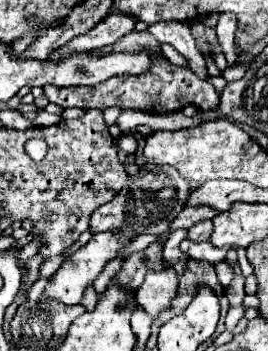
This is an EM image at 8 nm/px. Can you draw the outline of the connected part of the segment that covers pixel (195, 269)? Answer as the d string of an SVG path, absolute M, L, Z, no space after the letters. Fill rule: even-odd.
M188 260L186 262L186 270L180 278L180 286L178 286L178 294L172 302L172 308L168 310L168 316L174 316L174 310L179 313L184 311L188 306L188 302L192 302L198 286L210 286L214 290L214 294L218 298L224 296L224 288L220 286L214 266L208 262L200 262L200 260Z

